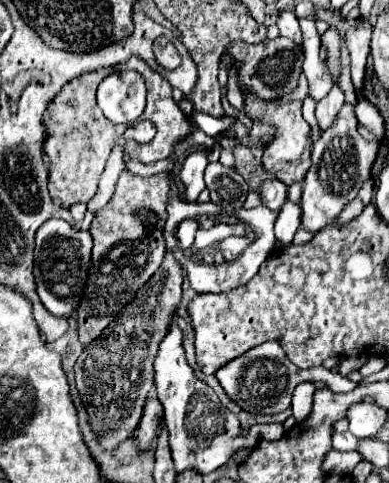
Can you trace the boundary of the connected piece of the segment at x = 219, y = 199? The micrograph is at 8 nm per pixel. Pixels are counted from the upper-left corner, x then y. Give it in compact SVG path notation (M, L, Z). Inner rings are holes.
M210 162L206 166L206 188L210 190L212 202L224 210L238 210L244 206L248 196L246 180L230 166Z

